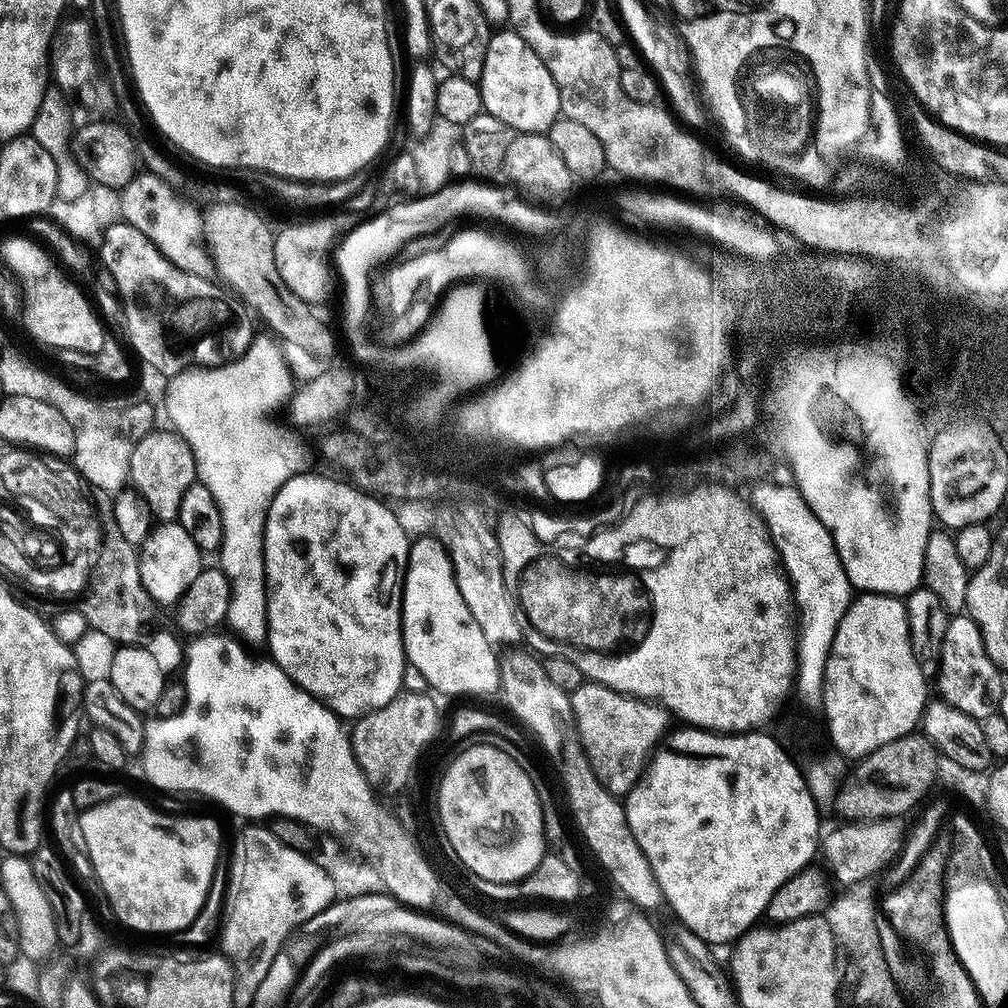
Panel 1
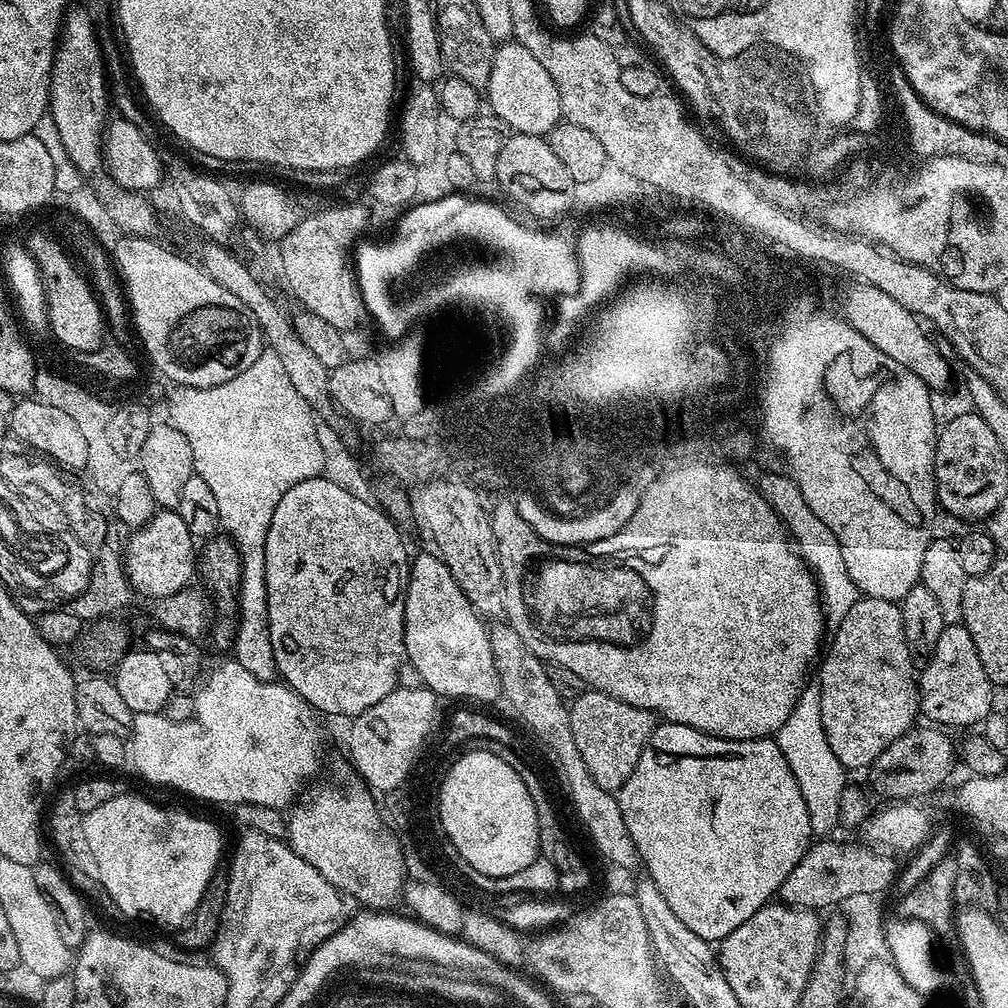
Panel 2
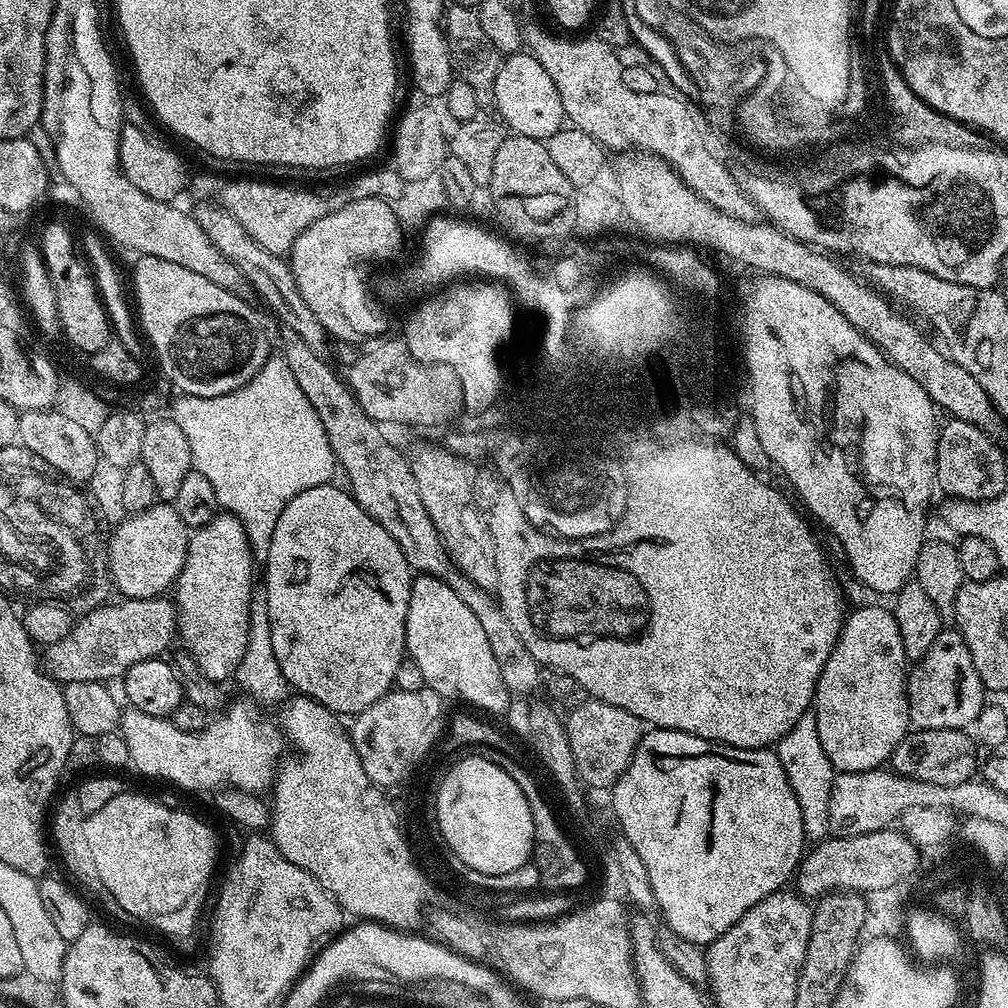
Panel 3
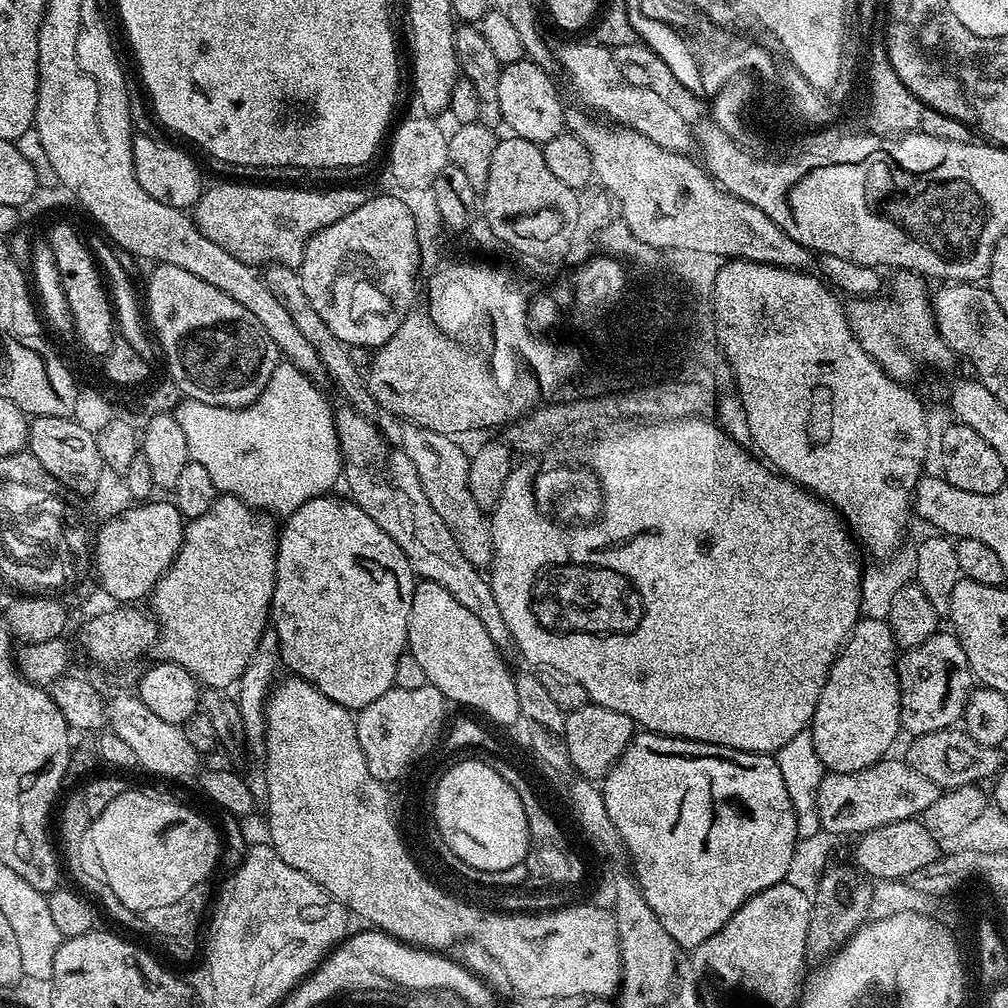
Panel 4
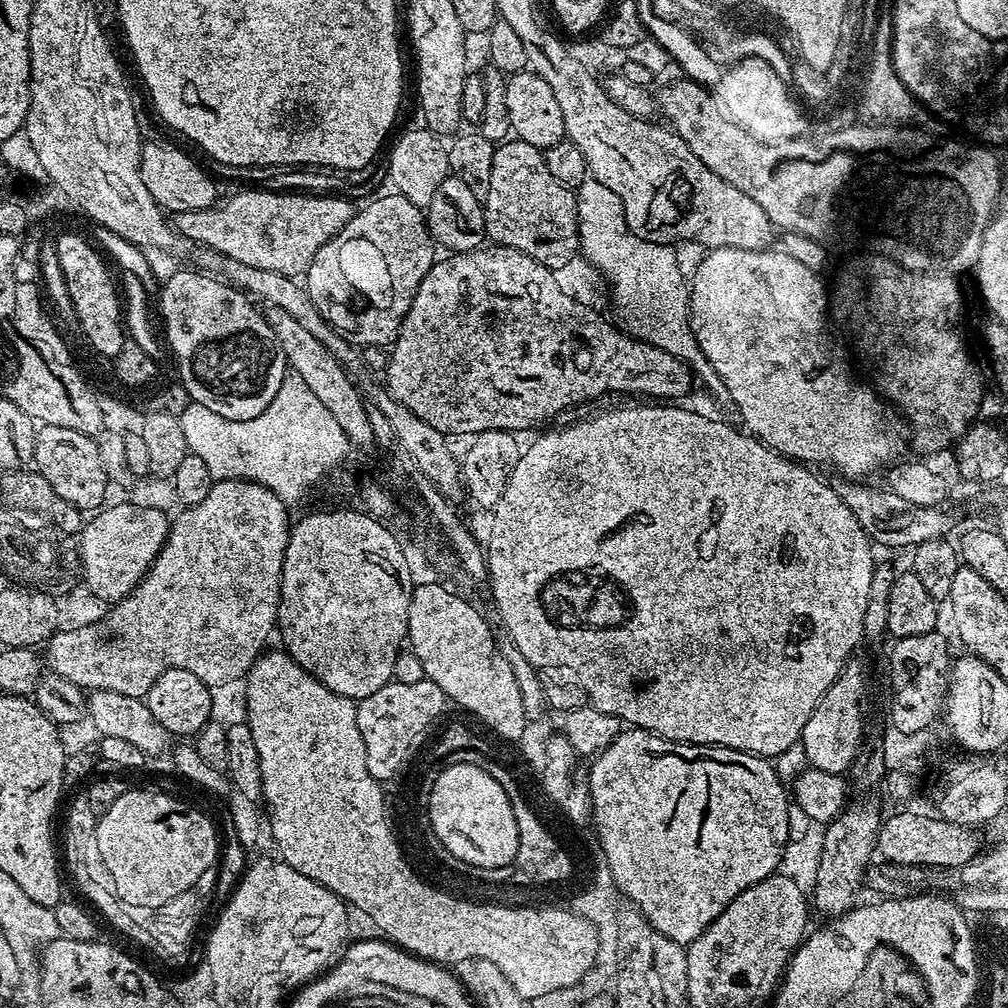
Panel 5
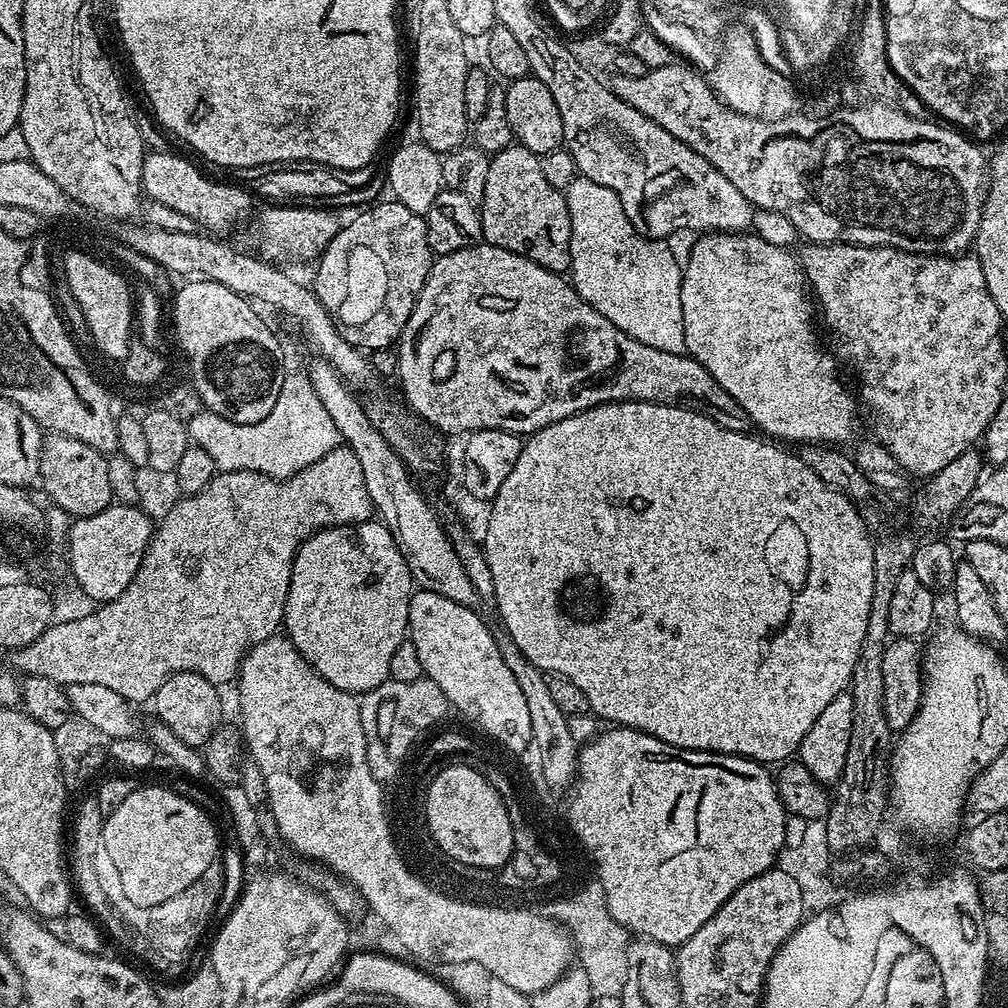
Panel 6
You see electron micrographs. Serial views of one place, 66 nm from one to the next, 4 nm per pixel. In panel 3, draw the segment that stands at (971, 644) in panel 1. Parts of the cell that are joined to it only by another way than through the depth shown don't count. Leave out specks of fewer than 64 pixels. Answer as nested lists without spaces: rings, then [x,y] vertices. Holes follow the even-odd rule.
[[[942,630],[934,638],[934,646],[926,650],[921,660],[911,665],[908,674],[908,718],[913,729],[946,730],[973,727],[978,714],[986,707],[986,689],[974,670],[970,646],[959,630]]]

